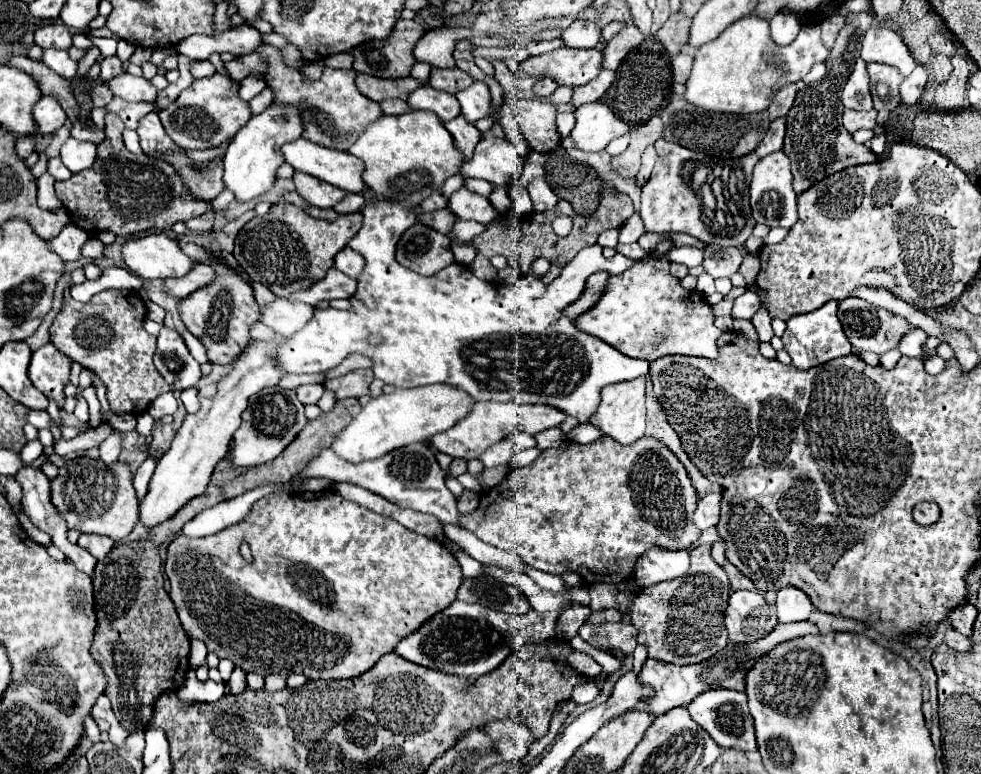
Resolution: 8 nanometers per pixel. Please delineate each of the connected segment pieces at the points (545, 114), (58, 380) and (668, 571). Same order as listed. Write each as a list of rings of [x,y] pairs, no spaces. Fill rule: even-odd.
[[[515,99],[513,107],[529,147],[539,153],[553,153],[561,143],[555,123],[557,109],[545,99]]]
[[[53,343],[39,347],[31,357],[29,379],[45,397],[53,399],[59,409],[63,409],[63,389],[69,383],[71,363],[73,361],[65,353],[57,351]]]
[[[649,551],[637,561],[637,573],[633,573],[633,583],[639,587],[651,587],[661,581],[673,581],[685,575],[689,569],[687,551]]]

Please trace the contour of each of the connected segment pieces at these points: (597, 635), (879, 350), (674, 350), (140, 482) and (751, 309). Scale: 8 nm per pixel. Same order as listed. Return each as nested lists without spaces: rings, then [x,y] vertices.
[[[631,621],[583,625],[579,629],[579,637],[601,651],[607,651],[609,647],[617,647],[625,655],[629,655],[637,647],[637,629]]]
[[[847,297],[839,303],[839,321],[843,323],[843,331],[845,331],[847,339],[851,341],[851,345],[855,349],[859,349],[859,353],[861,351],[873,351],[877,355],[883,355],[885,351],[897,347],[901,337],[911,329],[907,319],[893,315],[891,311],[887,311],[883,307],[875,307],[867,301],[853,299],[853,297]]]
[[[649,259],[631,265],[621,275],[609,279],[609,291],[599,299],[593,311],[577,317],[577,327],[597,335],[617,351],[633,359],[655,361],[665,355],[695,355],[715,359],[721,331],[715,327],[713,309],[697,291],[681,287],[671,275],[669,261]]]
[[[145,459],[145,463],[137,469],[135,477],[133,477],[133,483],[135,483],[135,489],[137,489],[137,497],[143,497],[145,491],[147,491],[147,483],[153,475],[153,469],[155,469],[155,461],[153,459]]]
[[[745,291],[741,297],[735,299],[731,315],[733,319],[751,319],[759,307],[761,307],[759,297],[753,291]]]

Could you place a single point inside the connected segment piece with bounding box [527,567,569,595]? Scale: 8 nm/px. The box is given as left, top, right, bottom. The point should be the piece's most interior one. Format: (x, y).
(546, 581)

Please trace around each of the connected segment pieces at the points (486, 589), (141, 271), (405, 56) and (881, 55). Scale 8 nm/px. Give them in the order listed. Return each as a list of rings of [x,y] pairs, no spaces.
[[[487,575],[463,579],[457,599],[465,603],[481,603],[483,607],[491,607],[495,611],[505,611],[505,613],[523,615],[529,611],[529,603],[519,593],[517,587],[499,583],[497,579]]]
[[[163,233],[129,239],[123,243],[121,253],[131,273],[143,279],[182,277],[193,267],[193,261],[179,249],[175,239]]]
[[[401,19],[393,33],[389,35],[389,39],[381,39],[381,41],[369,41],[369,43],[363,43],[361,47],[355,47],[353,49],[353,55],[355,55],[355,63],[353,63],[353,69],[357,73],[367,73],[367,75],[373,75],[373,77],[381,77],[381,79],[399,79],[399,77],[407,77],[413,63],[415,63],[415,57],[413,57],[413,49],[417,45],[417,41],[425,35],[425,29],[415,23],[415,21],[405,21]]]
[[[871,25],[861,41],[861,59],[865,63],[887,63],[901,71],[903,77],[911,75],[917,61],[911,57],[907,45],[893,29],[885,25]]]

